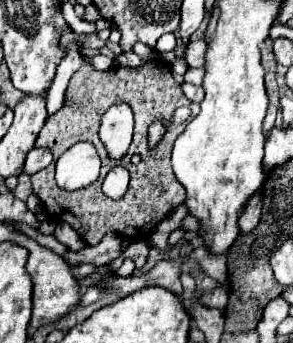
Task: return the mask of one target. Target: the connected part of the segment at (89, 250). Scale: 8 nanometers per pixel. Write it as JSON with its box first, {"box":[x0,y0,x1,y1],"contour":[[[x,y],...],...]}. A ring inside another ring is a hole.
{"box":[66,233,122,267],"contour":[[[108,233],[96,247],[84,247],[80,253],[66,253],[66,261],[76,267],[78,263],[94,263],[94,265],[104,265],[108,261],[114,261],[116,257],[122,255],[122,237],[116,233]]]}

